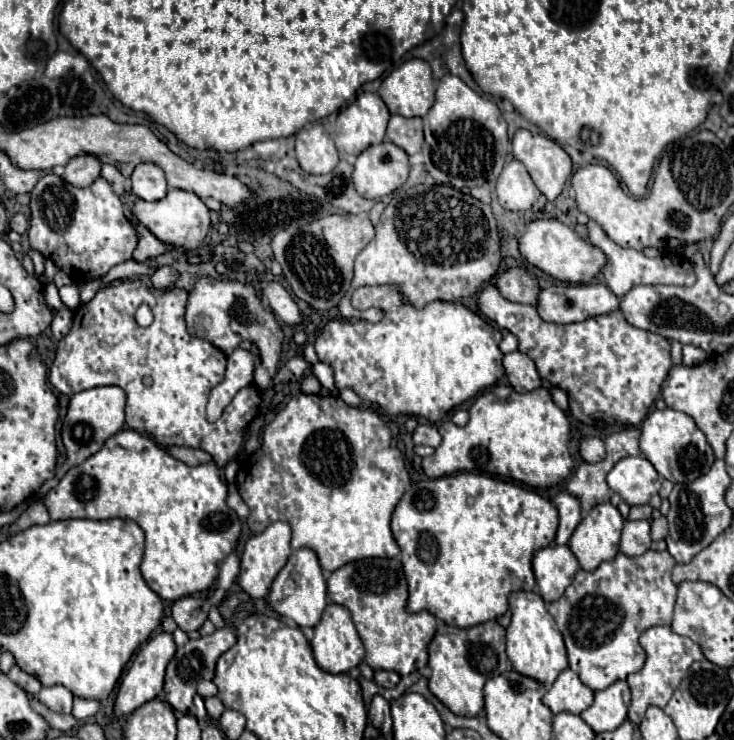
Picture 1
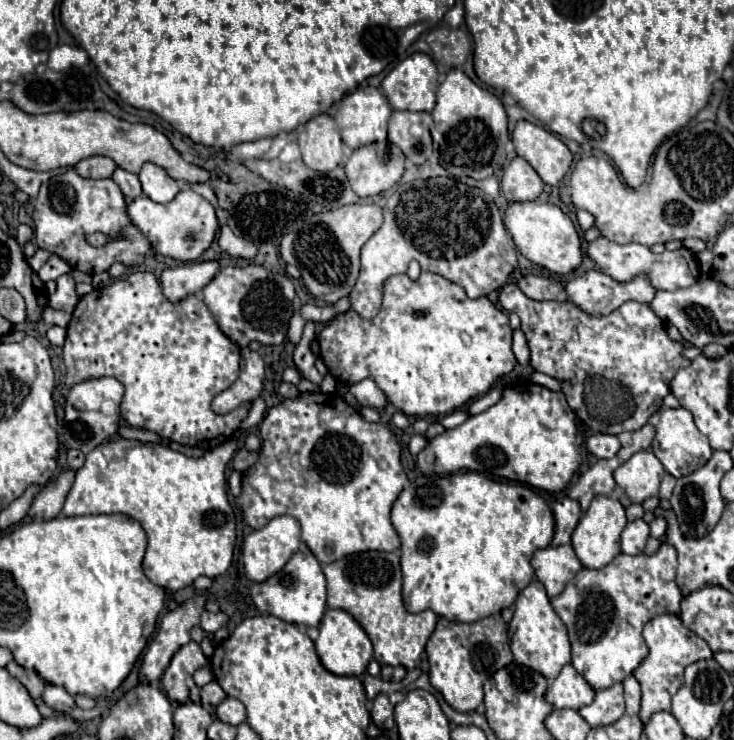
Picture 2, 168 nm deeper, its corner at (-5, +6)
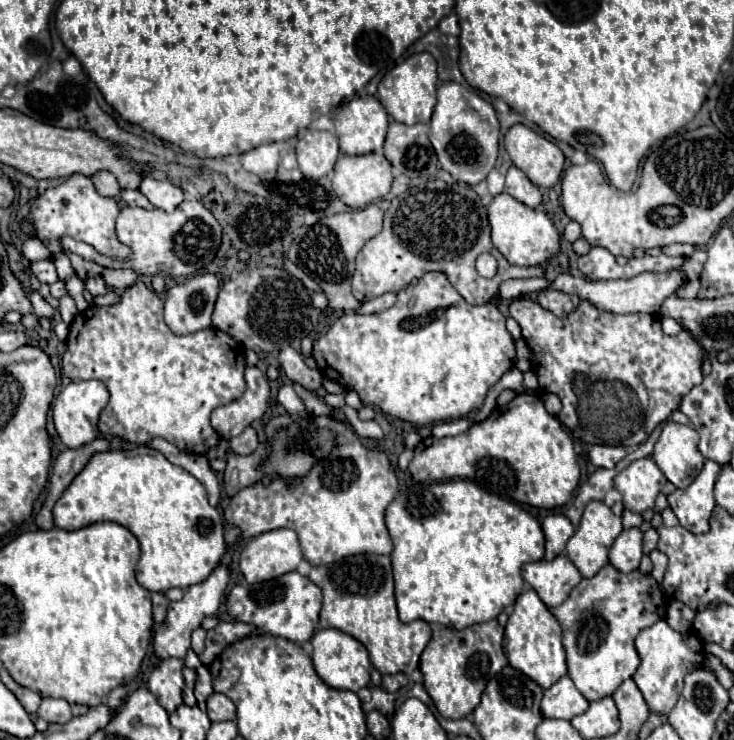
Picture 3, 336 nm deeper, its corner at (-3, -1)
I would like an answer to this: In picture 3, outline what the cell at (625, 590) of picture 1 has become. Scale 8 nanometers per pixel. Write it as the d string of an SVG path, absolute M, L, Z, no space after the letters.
M604 565L592 579L582 579L560 607L552 609L562 623L568 675L588 701L612 695L618 685L634 675L640 655L634 647L636 635L666 615L668 599L658 581L638 569L630 573Z

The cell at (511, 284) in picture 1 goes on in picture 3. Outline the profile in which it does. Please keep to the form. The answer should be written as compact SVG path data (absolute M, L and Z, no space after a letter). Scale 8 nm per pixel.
M542 289L538 293L538 305L552 311L558 317L568 315L570 309L574 309L578 305L578 301L580 301L578 297L564 295L562 291L556 291L556 289Z

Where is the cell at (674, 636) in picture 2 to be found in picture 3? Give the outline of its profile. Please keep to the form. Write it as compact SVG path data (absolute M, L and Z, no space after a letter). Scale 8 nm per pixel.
M660 619L652 627L642 629L638 633L636 651L642 659L642 663L634 673L634 681L636 681L638 689L642 691L646 703L650 707L650 713L664 713L664 715L670 713L684 687L684 677L704 665L706 655L704 655L704 647L702 647L700 639L696 639L696 635L692 635L692 633L674 631L664 619Z

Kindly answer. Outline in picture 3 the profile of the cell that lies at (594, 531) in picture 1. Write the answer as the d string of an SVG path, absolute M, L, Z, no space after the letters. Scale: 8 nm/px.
M602 501L588 503L588 507L584 509L584 515L582 515L582 525L578 525L576 533L568 539L568 545L566 545L568 557L572 559L576 569L582 573L582 577L596 575L610 561L608 559L610 547L620 533L622 533L622 519L616 517L606 503L602 503Z

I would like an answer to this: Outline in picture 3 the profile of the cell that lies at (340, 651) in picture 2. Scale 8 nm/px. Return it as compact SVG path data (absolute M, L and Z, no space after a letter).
M318 629L312 637L312 645L314 645L312 653L314 669L324 683L328 683L334 689L348 689L348 691L358 691L368 685L372 669L370 657L366 647L360 641L356 641L352 635L340 629Z

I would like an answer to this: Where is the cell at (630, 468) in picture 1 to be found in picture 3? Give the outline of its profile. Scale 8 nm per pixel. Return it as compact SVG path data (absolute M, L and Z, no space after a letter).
M644 457L620 471L614 479L614 487L620 491L626 509L642 513L654 507L656 495L660 493L660 479L662 471L658 465L650 457Z

